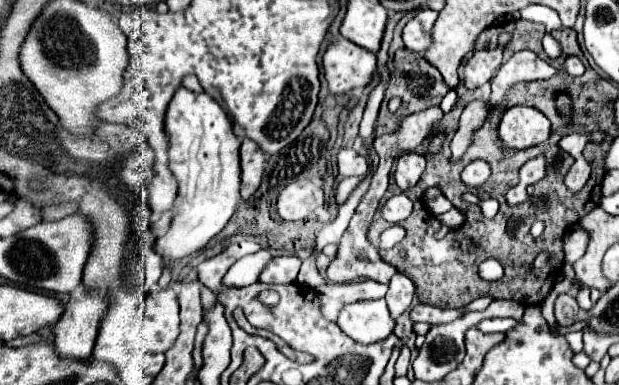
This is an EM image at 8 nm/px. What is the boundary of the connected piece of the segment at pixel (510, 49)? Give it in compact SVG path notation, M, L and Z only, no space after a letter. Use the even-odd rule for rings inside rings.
M512 20L512 22L506 22L504 26L492 25L482 32L482 38L484 38L486 46L488 44L490 47L496 47L498 37L503 32L512 32L512 42L503 49L505 61L509 60L518 50L532 50L532 52L540 54L542 58L546 58L548 64L560 68L560 58L546 56L546 52L542 48L542 38L546 34L546 28L542 24L528 22L528 20Z

